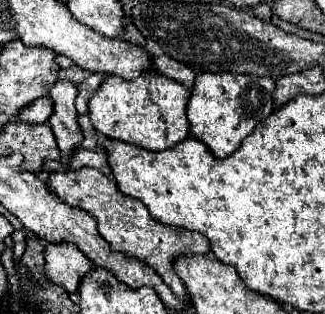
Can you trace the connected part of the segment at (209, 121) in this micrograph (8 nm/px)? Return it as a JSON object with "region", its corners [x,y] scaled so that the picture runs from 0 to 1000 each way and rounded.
{"region":[[[618,232],[600,252],[588,315],[575,334],[575,379],[588,430],[637,462],[637,475],[674,506],[735,475],[742,449],[778,424],[778,411],[840,360],[840,283],[846,258],[828,245],[711,239],[711,232]]]}

